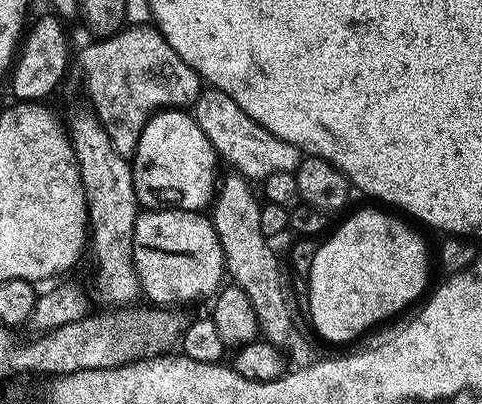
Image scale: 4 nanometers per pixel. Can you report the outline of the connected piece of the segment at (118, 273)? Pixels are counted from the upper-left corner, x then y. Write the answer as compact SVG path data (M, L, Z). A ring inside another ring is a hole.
M84 106L70 113L67 130L77 155L77 164L81 166L81 178L85 180L91 196L91 251L93 247L106 285L129 301L139 291L137 271L133 267L133 230L139 214L137 194L133 188L133 169L130 160L111 145L111 137L107 137L107 129L97 112L92 106Z

